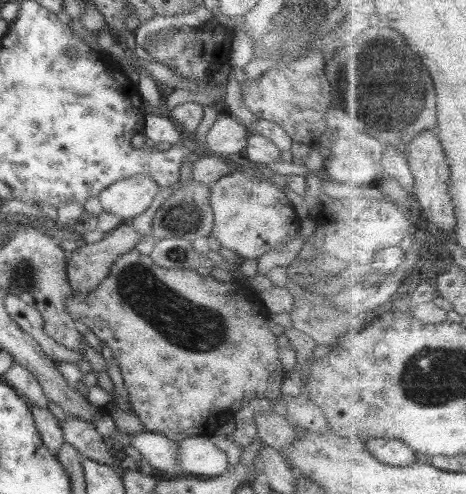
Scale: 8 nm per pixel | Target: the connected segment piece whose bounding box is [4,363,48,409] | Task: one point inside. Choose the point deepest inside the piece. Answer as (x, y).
(26, 385)

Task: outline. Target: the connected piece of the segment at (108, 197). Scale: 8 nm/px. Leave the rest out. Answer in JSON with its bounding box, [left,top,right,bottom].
[99,174,159,223]

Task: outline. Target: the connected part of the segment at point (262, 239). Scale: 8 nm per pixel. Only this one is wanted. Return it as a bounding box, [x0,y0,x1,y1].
[210,171,300,259]

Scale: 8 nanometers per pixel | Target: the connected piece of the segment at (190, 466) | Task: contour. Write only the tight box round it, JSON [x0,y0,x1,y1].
[178,435,228,478]

